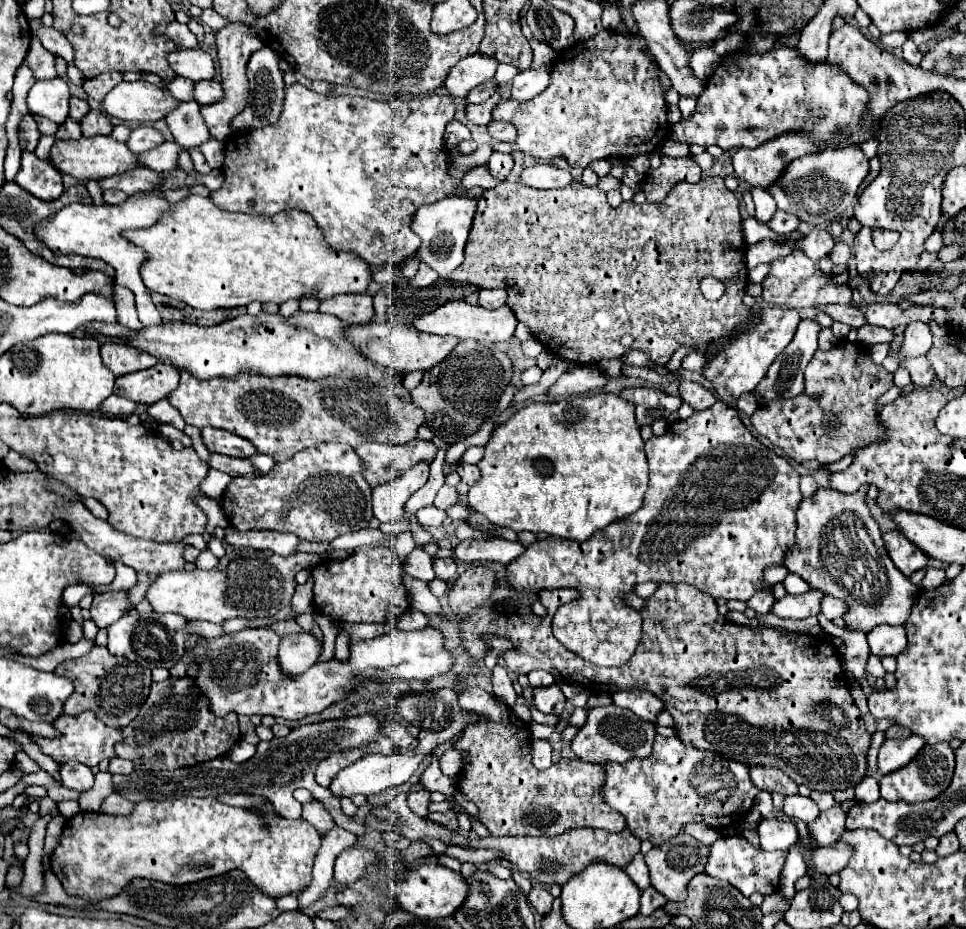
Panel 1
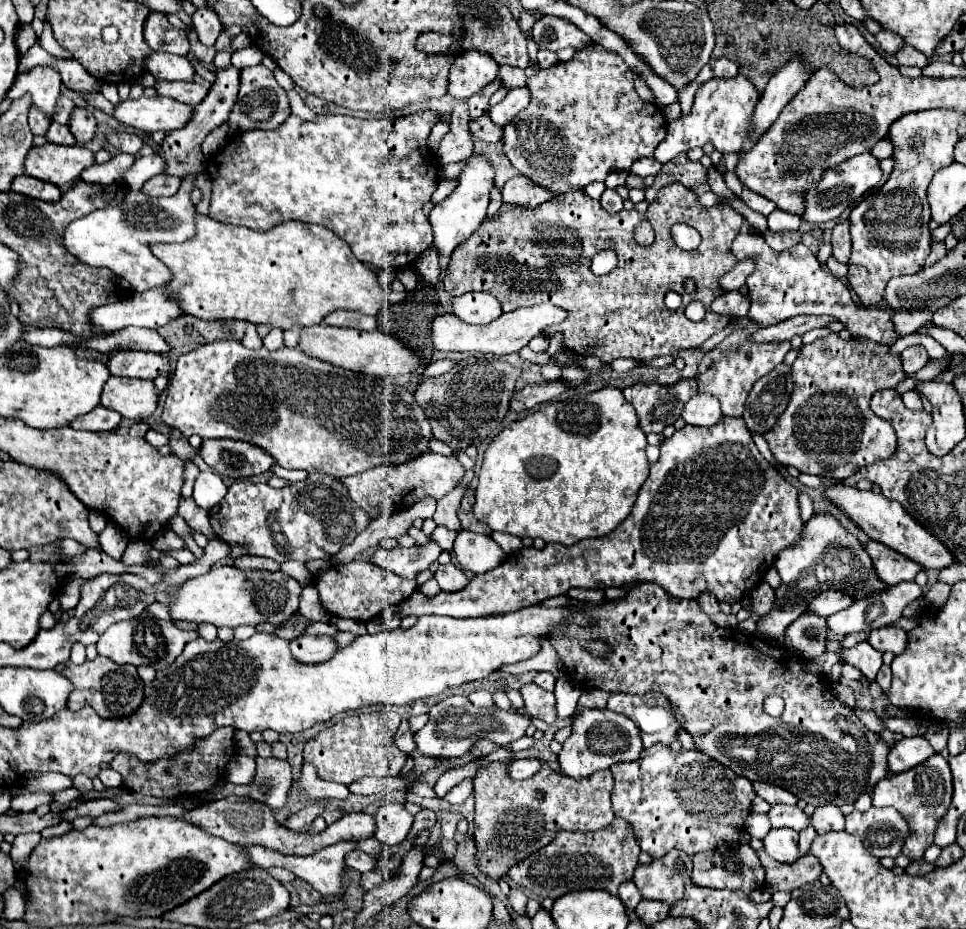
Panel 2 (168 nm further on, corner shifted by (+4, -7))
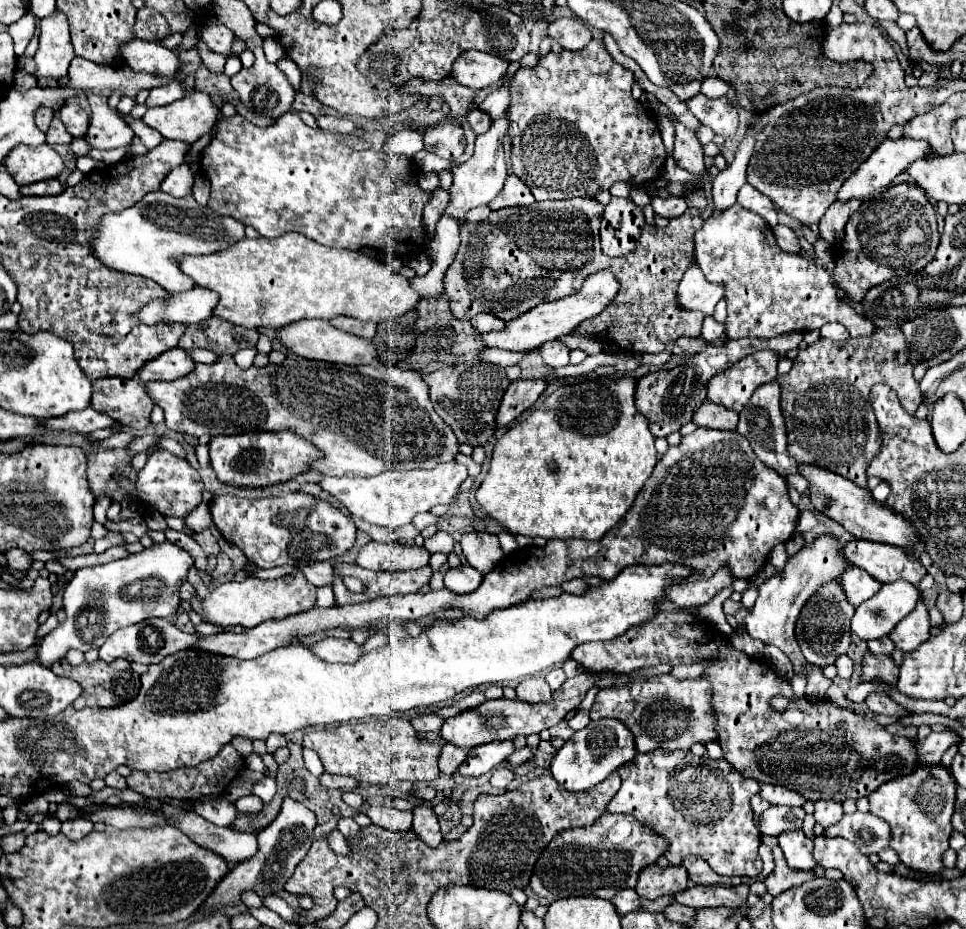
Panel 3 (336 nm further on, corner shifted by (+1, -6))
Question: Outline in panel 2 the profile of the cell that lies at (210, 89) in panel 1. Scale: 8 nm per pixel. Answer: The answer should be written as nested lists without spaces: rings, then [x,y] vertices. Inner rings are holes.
[[[160,80],[160,82],[156,82],[156,92],[160,96],[168,96],[168,98],[186,102],[190,106],[196,106],[198,102],[204,100],[208,90],[196,82],[164,82],[164,80]]]

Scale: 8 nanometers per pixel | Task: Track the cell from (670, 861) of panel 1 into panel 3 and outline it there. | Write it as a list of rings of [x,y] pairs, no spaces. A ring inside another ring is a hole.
[[[655,863],[655,865],[647,865],[647,869],[643,869],[639,873],[635,891],[639,893],[639,897],[657,899],[663,895],[675,895],[675,893],[687,889],[687,885],[689,885],[689,877],[687,877],[687,871],[683,869],[683,865],[659,867]]]

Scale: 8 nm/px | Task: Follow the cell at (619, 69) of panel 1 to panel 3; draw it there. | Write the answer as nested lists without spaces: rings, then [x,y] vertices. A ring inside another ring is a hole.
[[[593,39],[581,51],[563,51],[561,55],[551,51],[541,57],[535,69],[519,67],[511,83],[511,105],[507,109],[513,143],[511,171],[531,189],[537,201],[595,197],[599,189],[609,189],[617,181],[635,187],[661,175],[667,159],[661,133],[653,111],[633,99],[633,83],[633,73],[609,55],[603,39]]]

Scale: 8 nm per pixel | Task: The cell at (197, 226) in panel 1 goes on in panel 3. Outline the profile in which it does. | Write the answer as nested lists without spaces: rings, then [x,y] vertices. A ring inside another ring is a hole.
[[[283,233],[281,237],[267,239],[241,239],[233,247],[227,247],[219,253],[211,255],[187,255],[179,259],[181,271],[189,275],[195,285],[211,289],[219,295],[219,303],[215,307],[215,317],[227,319],[233,325],[241,327],[267,327],[267,329],[283,329],[299,319],[333,319],[337,315],[349,315],[361,321],[391,321],[405,311],[413,309],[419,303],[419,295],[411,289],[409,281],[397,273],[393,273],[385,263],[375,261],[359,251],[335,249],[319,245],[311,241],[303,233]]]

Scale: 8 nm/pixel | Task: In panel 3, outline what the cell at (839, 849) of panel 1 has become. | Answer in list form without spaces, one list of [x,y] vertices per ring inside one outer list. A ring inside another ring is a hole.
[[[779,847],[773,849],[773,857],[775,857],[775,869],[773,873],[769,873],[765,877],[765,885],[767,885],[767,893],[771,895],[779,895],[791,887],[803,885],[811,879],[815,879],[815,871],[799,871],[799,869],[791,869],[781,853]]]

